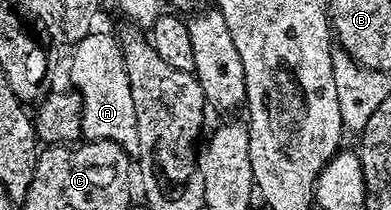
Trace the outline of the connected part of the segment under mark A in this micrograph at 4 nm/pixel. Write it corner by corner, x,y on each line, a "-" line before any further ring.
95,30
80,38
73,45
74,53
70,56
70,80
73,91
82,97
82,136
86,140
111,140
125,150
137,149
136,106
132,106
132,86
122,57
122,46
113,35

